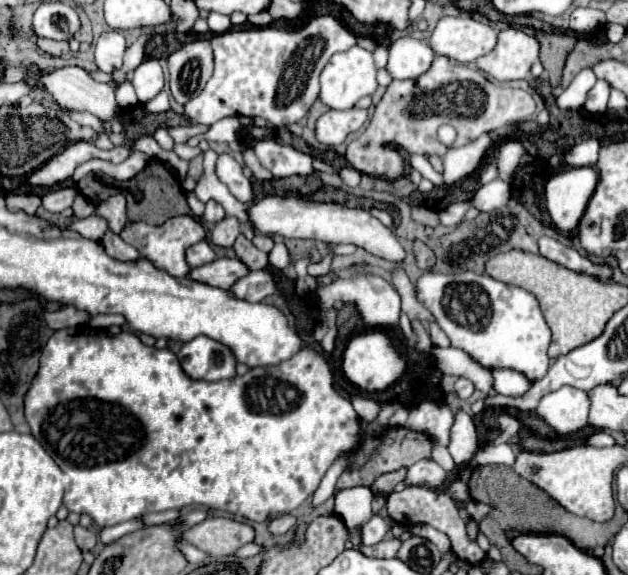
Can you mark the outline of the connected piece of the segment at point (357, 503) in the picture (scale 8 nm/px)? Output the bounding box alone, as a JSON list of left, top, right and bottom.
[335,487,373,529]

